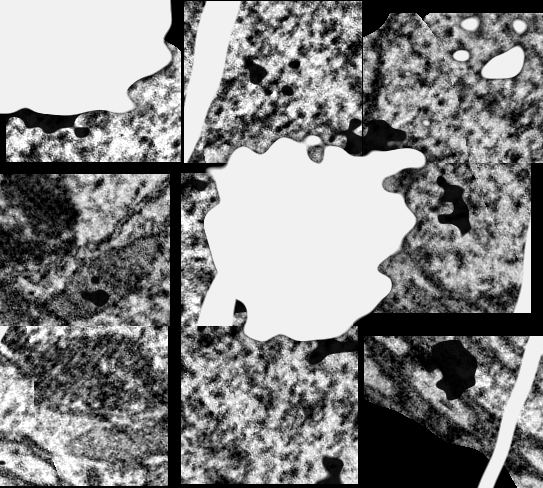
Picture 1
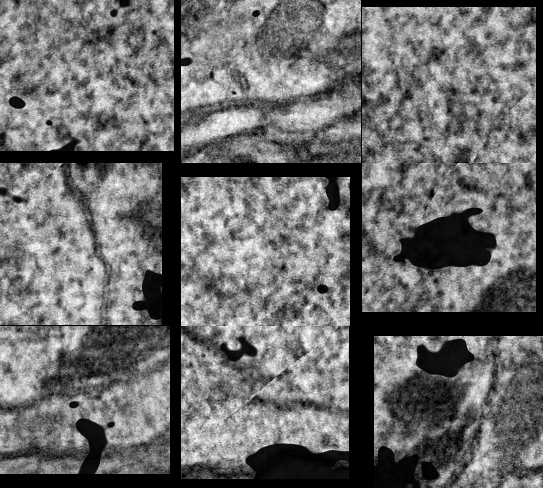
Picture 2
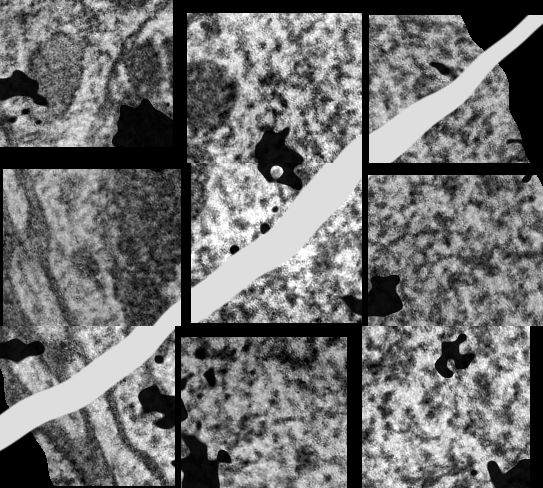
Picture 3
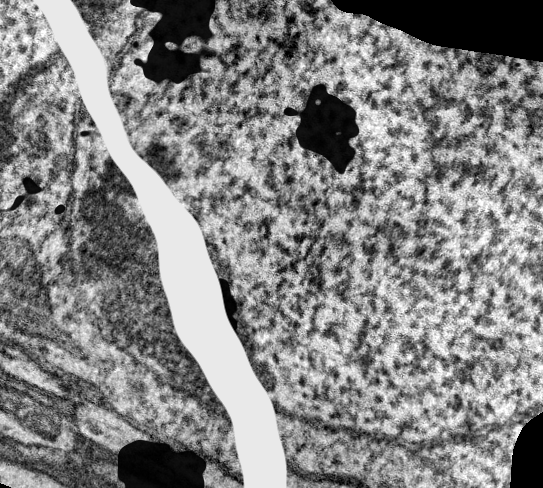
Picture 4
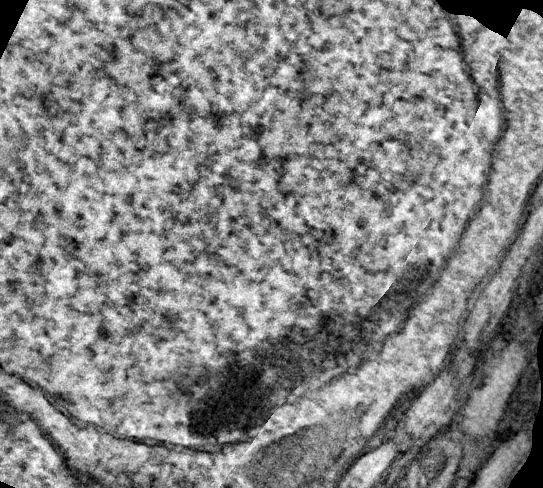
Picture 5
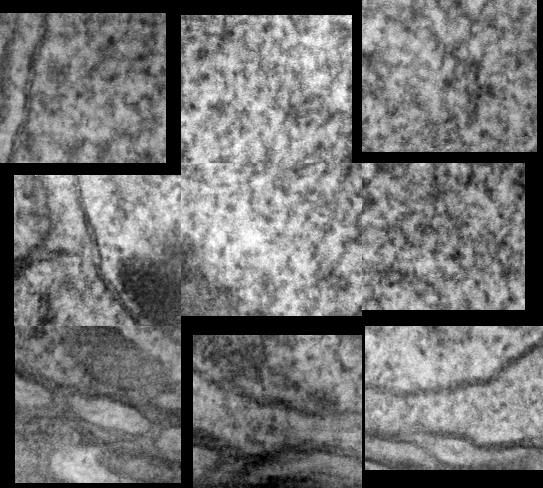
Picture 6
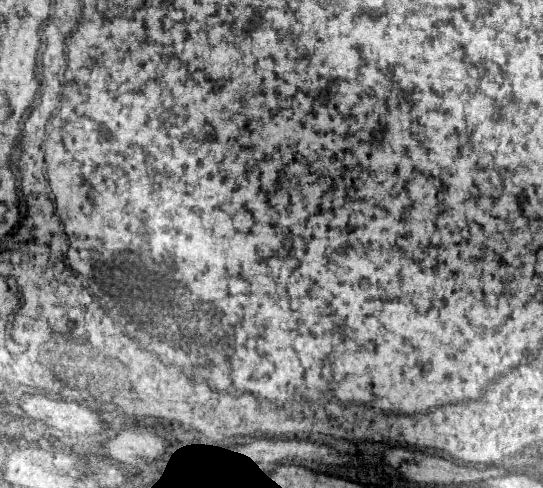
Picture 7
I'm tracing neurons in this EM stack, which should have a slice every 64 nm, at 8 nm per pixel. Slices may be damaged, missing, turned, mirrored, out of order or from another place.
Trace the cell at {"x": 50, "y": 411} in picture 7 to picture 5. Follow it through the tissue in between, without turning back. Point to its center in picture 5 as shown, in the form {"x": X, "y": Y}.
{"x": 361, "y": 478}

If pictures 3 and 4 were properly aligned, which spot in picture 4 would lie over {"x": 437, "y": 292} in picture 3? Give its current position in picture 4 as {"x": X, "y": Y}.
{"x": 425, "y": 155}

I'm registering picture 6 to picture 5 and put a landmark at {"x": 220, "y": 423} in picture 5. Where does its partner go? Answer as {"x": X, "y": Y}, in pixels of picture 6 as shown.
{"x": 137, "y": 286}

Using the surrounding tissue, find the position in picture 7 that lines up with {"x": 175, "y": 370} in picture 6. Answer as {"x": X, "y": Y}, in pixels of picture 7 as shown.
{"x": 143, "y": 377}

